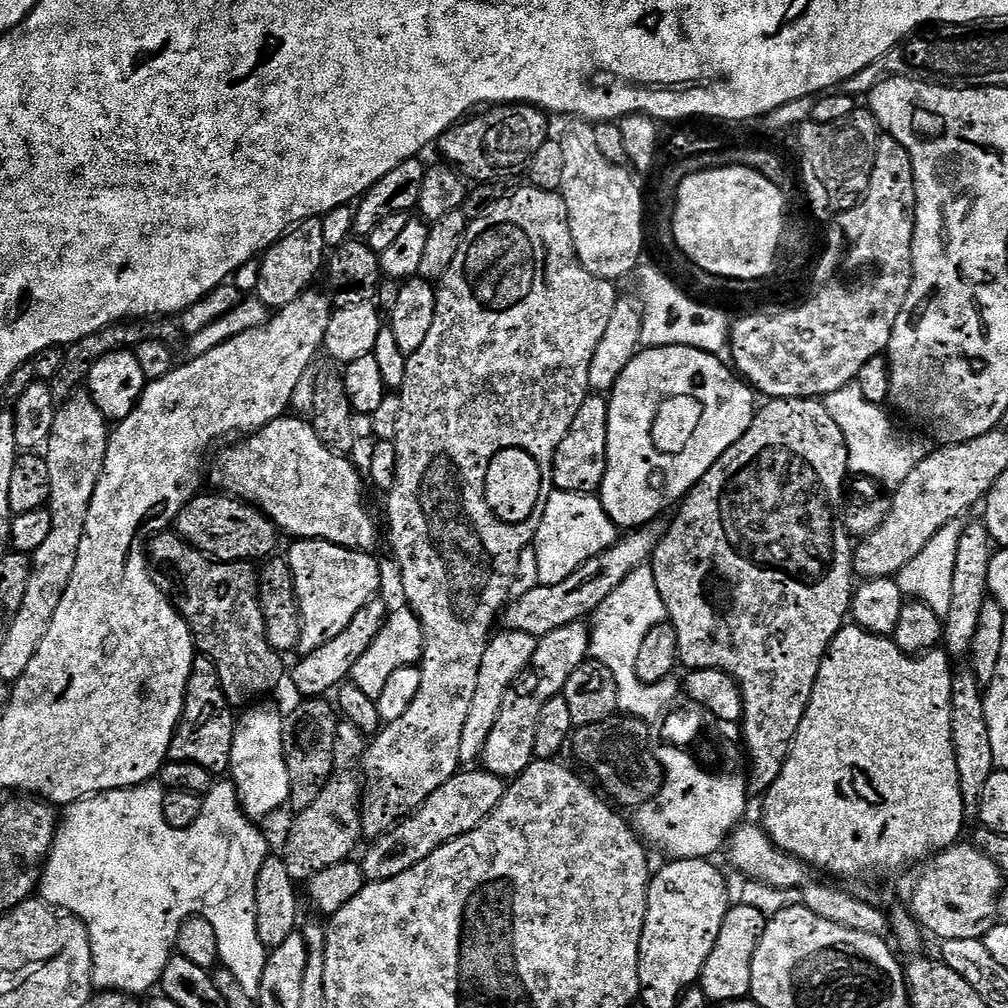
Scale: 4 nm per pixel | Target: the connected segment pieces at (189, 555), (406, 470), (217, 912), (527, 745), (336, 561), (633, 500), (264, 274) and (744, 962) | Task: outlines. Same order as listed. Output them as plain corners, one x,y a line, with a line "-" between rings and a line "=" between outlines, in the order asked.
172,530
159,533
159,535
157,535
155,538
147,541
146,555
148,557
149,565
151,565
153,562
158,562
158,564
160,564
160,570
162,570
162,574
164,574
164,576
168,576
170,580
174,580
176,584
180,584
180,582
182,582
182,588
184,588
184,590
186,590
186,584
188,584
188,586
192,586
192,588
190,588
190,590
192,590
192,594
190,594
190,596
194,596
194,598
186,598
186,592
184,592
184,598
173,598
171,602
172,605
176,608
177,612
180,613
180,617
182,617
182,619
187,622
188,629
190,629
190,631
192,632
192,638
196,641
197,653
199,653
199,655
203,657
203,659
206,659
210,663
212,663
216,668
216,673
218,674
218,678
220,679
220,685
222,686
222,690
224,691
224,697
228,700
229,704
233,706
239,706
239,704
244,704
243,706
252,706
255,705
257,702
263,701
260,699
262,699
263,696
270,695
271,692
279,686
280,679
282,679
283,676
285,679
286,668
284,672
284,664
282,661
280,661
283,660
281,653
275,652
270,646
270,642
266,638
264,615
262,614
262,610
260,609
260,598
258,595
257,569
248,562
217,562
215,559
203,556
201,552
196,552
194,551
194,549
191,548
189,544
185,544
184,541
176,535
175,531
=
525,186
517,190
513,196
504,196
489,212
481,214
477,220
469,223
462,246
450,266
450,270
439,281
436,288
436,309
434,310
434,326
430,326
430,334
426,334
426,342
418,346
414,355
407,357
405,366
405,382
398,390
401,400
401,414
397,422
397,434
394,441
397,450
397,474
388,500
388,536
392,539
392,552
396,555
396,564
400,567
400,584
404,587
404,596
408,599
407,607
420,620
420,629
424,632
424,654
418,665
422,674
422,683
418,685
418,695
410,702
410,710
398,718
398,722
384,724
381,731
367,745
362,761
362,769
368,775
368,784
362,788
362,803
360,806
360,826
365,837
379,838
386,832
391,832
401,820
412,815
422,807
441,788
451,776
461,771
460,747
462,746
462,726
466,726
466,718
470,715
470,702
474,702
474,690
478,690
478,670
482,670
482,654
486,654
488,641
493,635
492,627
498,624
502,613
513,595
512,583
516,580
516,571
520,568
520,555
529,551
535,541
533,532
524,532
520,528
502,526
494,514
488,500
488,476
493,475
496,455
507,448
517,448
525,452
533,460
535,467
552,468
552,459
566,438
566,430
570,430
570,422
574,422
574,414
578,414
578,406
590,394
590,361
594,358
594,350
598,350
598,342
602,342
602,334
606,334
606,326
610,323
610,314
618,299
613,285
607,280
591,276
576,257
576,247
568,225
568,211
563,195
559,191
547,192
541,188
=
220,778
213,783
211,791
203,797
204,805
202,814
198,814
198,822
194,822
194,826
185,829
172,828
166,822
164,817
165,795
166,791
163,785
159,782
149,782
140,784
137,788
119,788
110,792
99,792
97,796
89,796
87,800
77,800
75,804
67,805
65,812
68,813
65,816
63,813
62,819
59,821
48,861
44,864
44,873
40,875
39,899
52,908
78,917
88,928
90,950
92,951
92,982
97,989
105,992
127,993
135,998
142,997
143,992
150,991
152,987
155,989
160,983
169,960
174,955
178,930
193,916
200,916
206,922
210,922
210,926
214,926
214,934
218,934
220,964
234,974
239,985
246,990
246,994
250,994
254,998
259,997
270,952
262,944
262,939
258,938
258,927
255,922
255,883
258,882
258,874
262,870
264,860
270,855
268,844
264,841
263,834
256,829
259,827
244,815
236,793
236,785
232,783
231,779
=
584,622
567,624
537,639
532,663
524,669
520,679
502,698
502,710
498,710
498,722
494,722
494,730
490,730
490,738
486,738
486,746
479,758
483,771
501,778
515,778
530,767
534,759
534,730
538,730
538,714
542,714
542,706
546,706
550,698
563,693
570,676
589,659
591,647
590,628
=
297,540
291,545
293,548
286,553
288,569
292,571
292,582
296,591
296,605
300,607
300,646
299,651
307,654
317,652
326,646
377,595
380,588
380,568
367,552
354,552
350,548
343,548
325,540
=
666,346
665,348
644,348
637,351
636,356
630,362
630,366
626,366
626,370
622,370
618,382
613,386
610,395
607,397
606,474
598,493
606,514
611,518
617,529
639,530
646,524
659,521
661,519
660,515
671,504
673,506
679,505
684,497
692,491
693,486
706,474
706,470
710,470
710,466
714,466
714,462
718,462
718,458
722,458
722,454
726,454
726,450
730,450
730,446
737,444
742,438
742,434
746,434
746,430
752,425
752,418
758,411
757,405
752,405
753,389
727,363
724,365
722,361
723,359
720,356
711,356
709,352
703,352
690,346
=
323,219
303,220
292,231
288,232
260,260
258,286
254,296
260,300
265,309
279,310
290,306
290,302
298,299
303,292
309,291
316,280
316,275
326,268
326,251
324,252
=
740,904
737,908
736,905
729,907
722,922
722,930
718,930
718,942
714,942
714,950
710,952
710,958
706,960
706,966
698,981
698,986
713,1005
727,1006
749,995
754,950
758,950
758,942
764,933
765,923
766,916
752,904

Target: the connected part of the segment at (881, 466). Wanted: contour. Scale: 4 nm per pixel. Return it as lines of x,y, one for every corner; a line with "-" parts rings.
855,382
825,397
824,405
830,418
837,423
846,438
849,473
853,477
866,476
876,480
888,488
887,490
900,488
902,482
909,477
916,456
910,449
898,444
892,434
889,418
882,413
884,411
876,405
869,404

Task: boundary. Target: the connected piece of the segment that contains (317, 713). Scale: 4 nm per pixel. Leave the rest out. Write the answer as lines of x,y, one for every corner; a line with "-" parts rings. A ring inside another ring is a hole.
308,698
305,699
303,702
304,704
300,704
297,706
296,709
293,710
292,713
287,713
284,716
284,757
286,758
286,770
290,774
290,790
292,791
290,797
290,808
293,808
293,813
299,814
304,812
312,803
314,802
314,798
318,798
318,794
322,794
322,790
328,785
329,780
332,779
334,775
334,759
333,759
333,745
334,745
334,734
335,728
338,723
338,716
337,713
334,711
333,705
329,701
324,698

